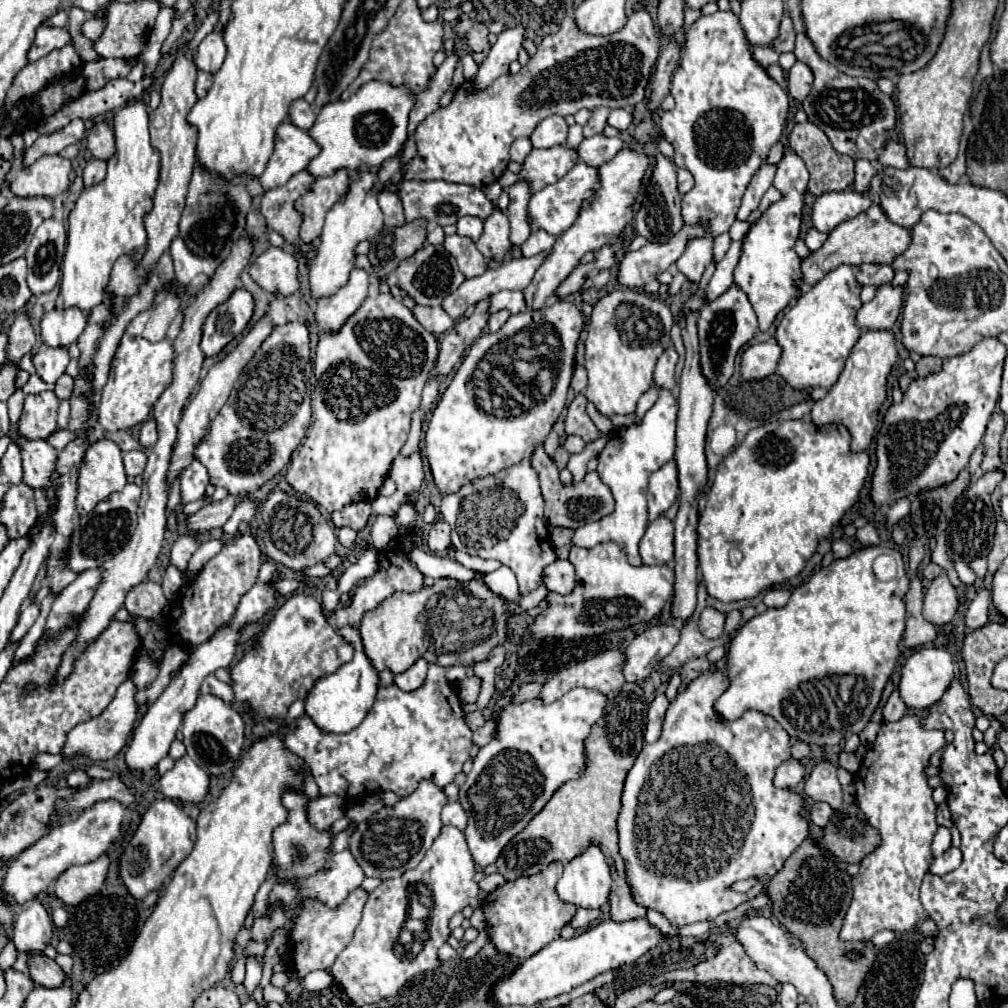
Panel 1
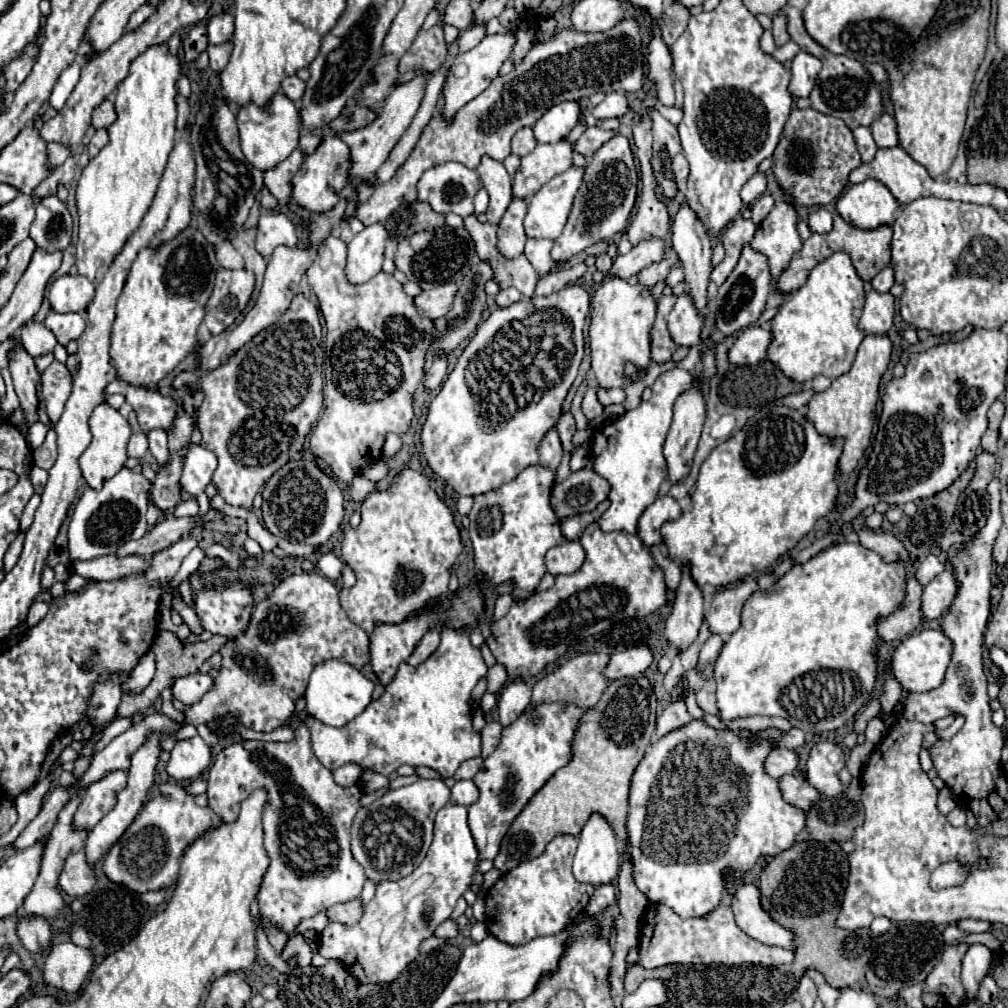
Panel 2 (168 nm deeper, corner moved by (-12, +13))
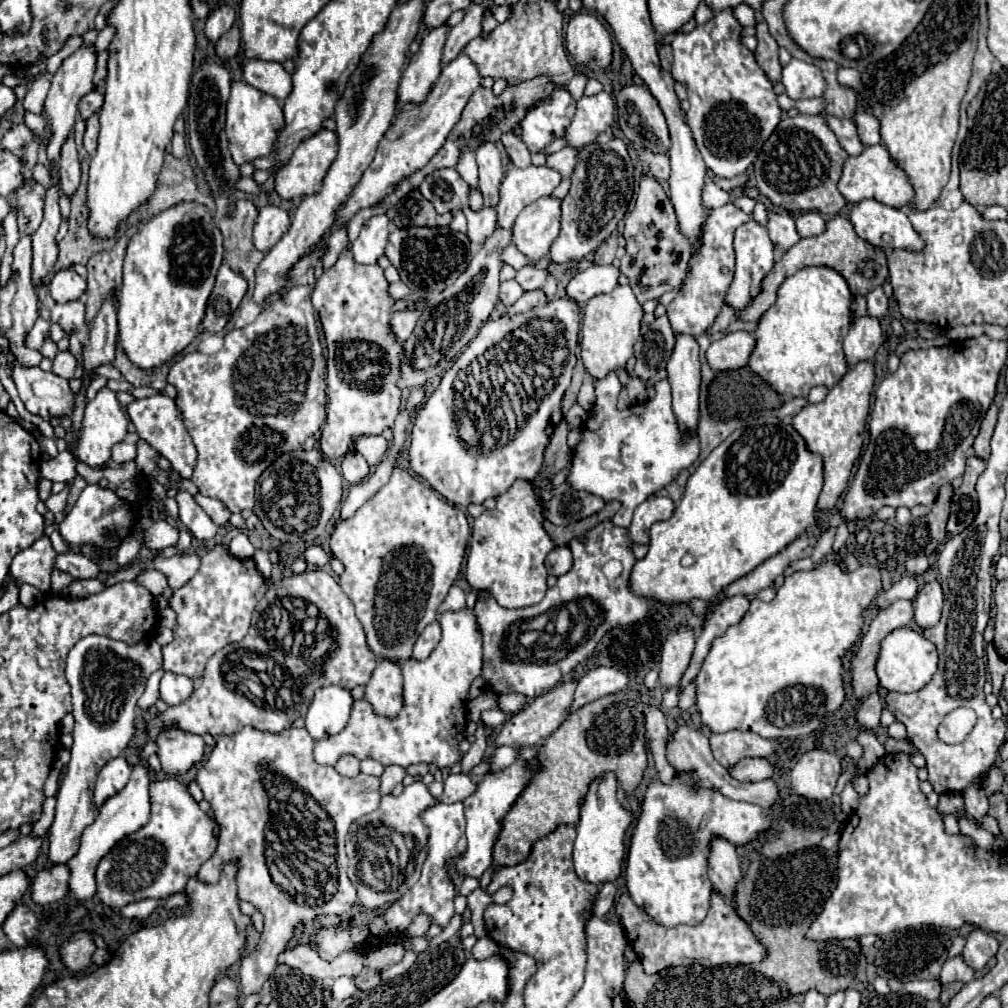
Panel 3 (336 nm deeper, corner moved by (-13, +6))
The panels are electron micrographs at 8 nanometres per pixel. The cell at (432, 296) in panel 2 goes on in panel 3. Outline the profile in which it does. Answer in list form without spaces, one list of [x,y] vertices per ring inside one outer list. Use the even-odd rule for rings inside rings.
[[[422,308],[402,310],[402,312],[392,314],[392,318],[390,318],[390,328],[392,328],[392,332],[394,332],[394,338],[404,342],[404,340],[412,334],[412,330],[414,330],[420,314],[422,314]]]

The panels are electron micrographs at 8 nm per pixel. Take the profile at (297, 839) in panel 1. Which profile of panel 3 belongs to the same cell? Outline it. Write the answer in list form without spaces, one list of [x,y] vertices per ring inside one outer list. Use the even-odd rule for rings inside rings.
[[[242,728],[236,734],[222,736],[216,742],[210,758],[196,774],[196,782],[204,792],[204,800],[212,804],[216,822],[220,824],[214,856],[210,856],[210,860],[200,866],[196,878],[204,884],[216,884],[222,876],[224,864],[236,864],[238,898],[248,900],[264,914],[264,930],[256,950],[240,960],[238,974],[242,992],[246,996],[262,990],[264,982],[278,964],[278,954],[294,936],[296,926],[310,922],[320,914],[348,914],[356,902],[356,888],[346,876],[348,858],[344,852],[344,838],[356,818],[378,808],[382,800],[380,778],[366,774],[346,778],[338,774],[334,766],[318,764],[312,756],[312,748],[314,740],[306,728],[286,728],[278,734],[256,728]],[[334,868],[338,868],[338,888],[334,888]]]

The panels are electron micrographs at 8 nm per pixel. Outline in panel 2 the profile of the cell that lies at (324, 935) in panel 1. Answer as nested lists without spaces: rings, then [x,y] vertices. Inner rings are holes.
[[[353,899],[347,903],[337,903],[327,909],[327,917],[331,923],[343,923],[343,925],[355,925],[361,919],[363,903],[361,899]]]

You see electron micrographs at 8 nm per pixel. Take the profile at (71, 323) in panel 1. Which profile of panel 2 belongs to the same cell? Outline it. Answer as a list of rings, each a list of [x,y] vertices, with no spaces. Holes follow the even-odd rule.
[[[63,275],[49,287],[49,303],[57,313],[81,313],[87,311],[93,301],[95,285],[81,275]]]

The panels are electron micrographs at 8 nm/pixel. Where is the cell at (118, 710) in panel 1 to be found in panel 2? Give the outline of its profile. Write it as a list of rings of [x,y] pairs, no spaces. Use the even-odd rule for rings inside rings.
[[[147,651],[141,657],[139,665],[129,675],[129,679],[125,681],[125,685],[121,685],[121,691],[129,693],[129,695],[139,695],[151,683],[153,675],[155,675],[155,653]]]

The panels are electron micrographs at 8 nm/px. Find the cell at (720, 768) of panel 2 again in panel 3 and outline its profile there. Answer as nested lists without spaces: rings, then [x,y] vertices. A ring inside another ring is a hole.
[[[680,772],[672,784],[654,780],[644,794],[642,814],[628,850],[628,894],[656,924],[666,928],[700,924],[712,896],[712,884],[706,874],[710,838],[724,836],[732,844],[746,844],[766,828],[770,828],[770,818],[764,808],[698,788],[688,774]]]

